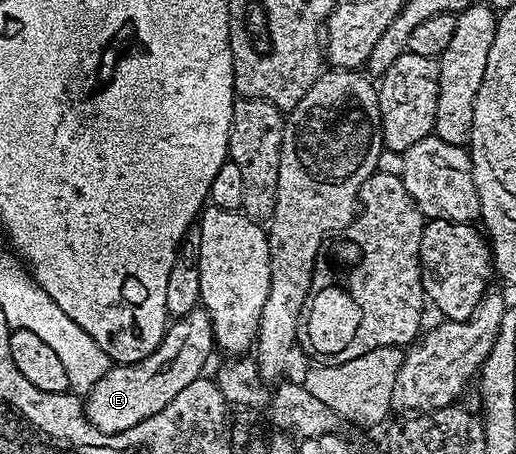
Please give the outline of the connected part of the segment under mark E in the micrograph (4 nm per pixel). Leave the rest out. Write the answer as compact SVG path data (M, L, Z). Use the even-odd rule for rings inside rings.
M196 306L184 316L172 319L153 354L136 364L111 366L91 391L86 393L87 421L102 432L120 432L157 414L157 410L167 406L185 386L189 386L189 382L204 375L203 367L214 348L213 326L203 307Z

